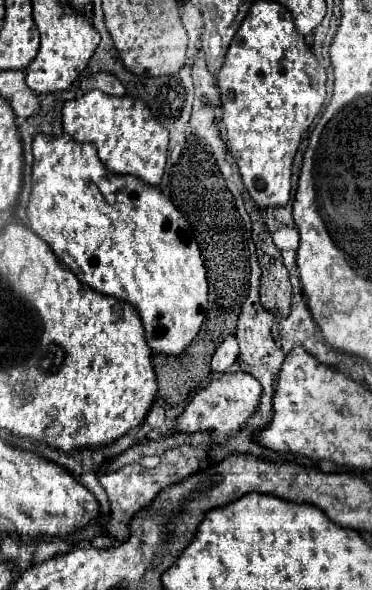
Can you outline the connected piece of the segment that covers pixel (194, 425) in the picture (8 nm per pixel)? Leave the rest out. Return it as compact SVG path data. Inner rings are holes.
M224 373L218 379L212 379L206 387L198 389L194 399L184 407L182 415L178 415L172 433L186 431L202 431L206 427L214 441L222 443L226 437L234 435L240 427L244 427L246 419L250 419L256 411L256 403L260 401L260 383L248 373Z

